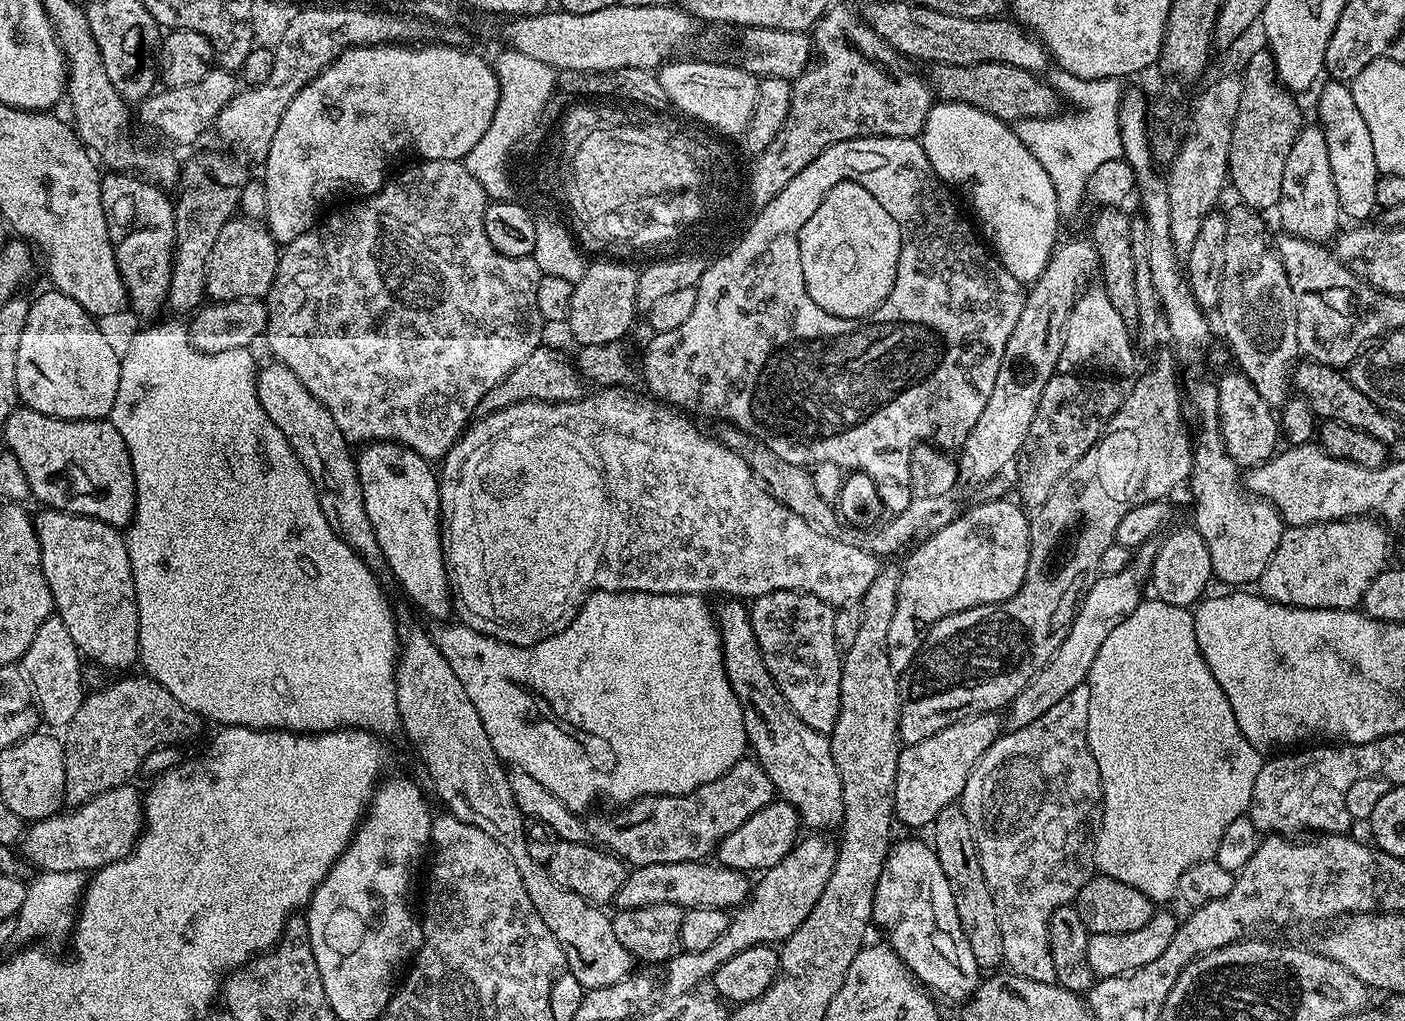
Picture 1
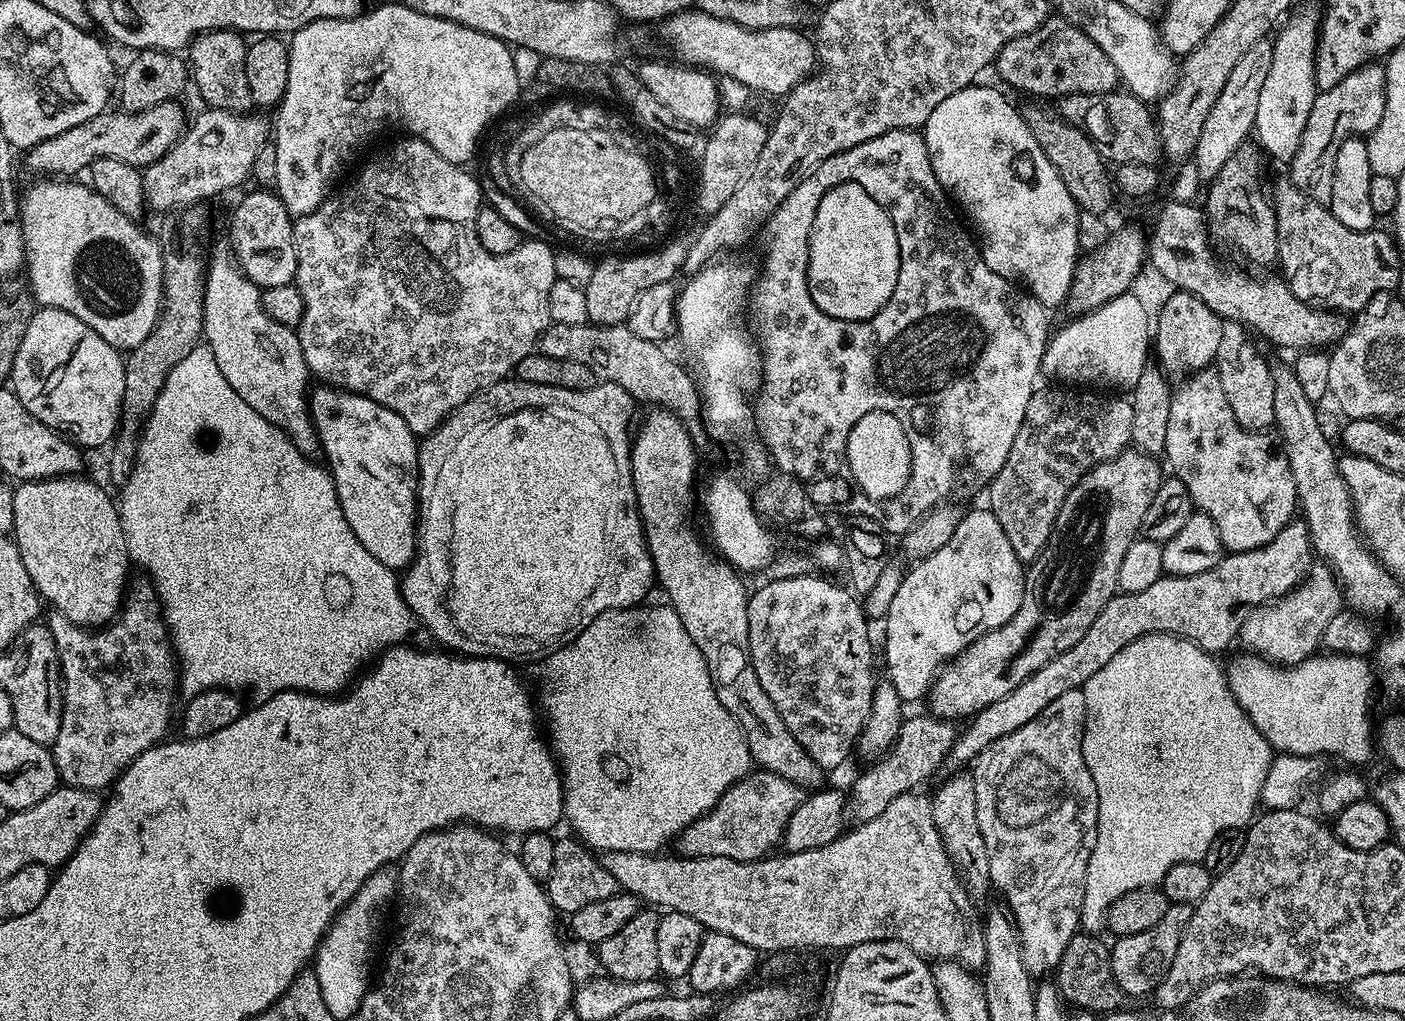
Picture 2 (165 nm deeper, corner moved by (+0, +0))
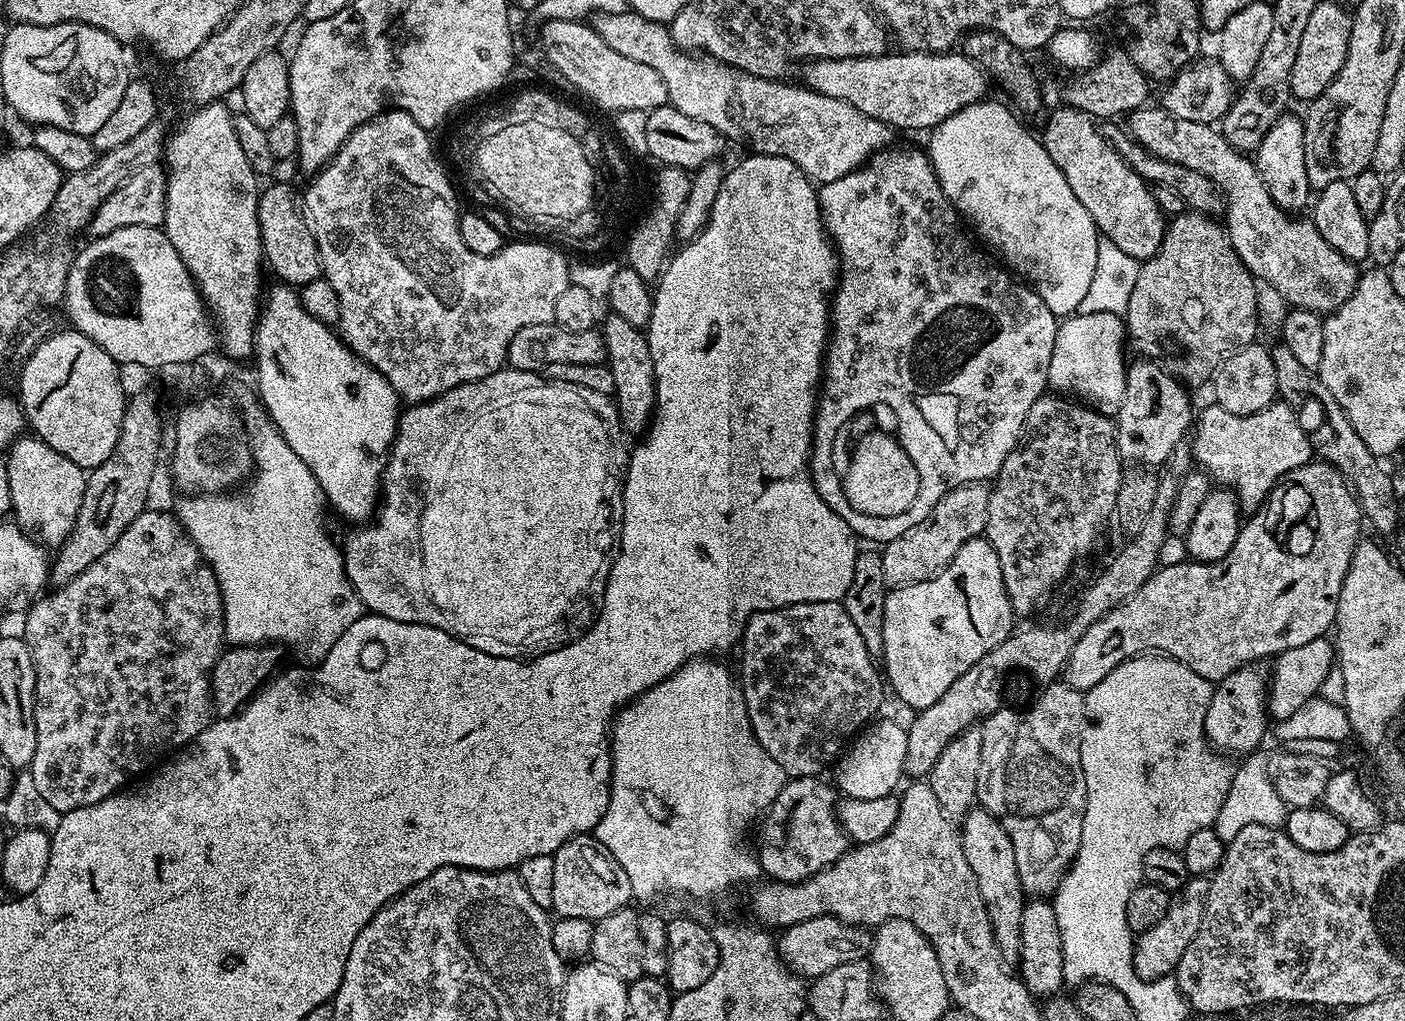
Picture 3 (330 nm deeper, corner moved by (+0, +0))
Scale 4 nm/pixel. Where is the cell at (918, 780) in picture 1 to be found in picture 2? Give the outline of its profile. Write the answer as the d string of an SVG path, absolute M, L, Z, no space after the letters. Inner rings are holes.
M1296 518L1292 523L1287 524L1266 546L1255 548L1249 552L1233 552L1225 555L1220 565L1217 568L1211 568L1209 572L1190 574L1189 576L1165 574L1158 582L1154 582L1154 586L1150 586L1146 590L1138 590L1138 594L1120 592L1112 596L1110 602L1106 602L1106 606L1102 606L1102 614L1098 614L1098 618L1094 618L1094 622L1090 622L1090 630L1086 630L1086 634L1082 638L1078 638L1078 642L1074 642L1074 646L1070 646L1070 650L1062 650L1062 654L1058 654L1058 658L1046 662L1046 666L1042 666L1042 670L1030 674L1030 678L1026 678L1026 682L1014 686L1014 690L1010 690L1010 694L998 698L998 702L990 702L990 706L986 706L971 717L969 724L972 725L965 732L963 729L957 735L954 746L948 752L947 767L952 767L952 770L960 770L963 769L960 768L963 764L971 765L986 746L990 746L998 738L1006 738L1006 734L1014 734L1014 730L1018 730L1022 726L1026 726L1026 722L1038 718L1038 714L1042 714L1042 710L1046 710L1046 706L1050 706L1050 702L1054 702L1054 698L1062 698L1062 694L1066 694L1066 690L1083 688L1085 682L1094 678L1094 674L1098 674L1098 670L1102 670L1102 666L1106 666L1106 662L1110 662L1110 658L1114 658L1114 654L1118 654L1118 650L1130 646L1130 642L1134 642L1146 634L1169 632L1171 636L1184 636L1187 640L1193 640L1202 650L1220 654L1220 651L1231 640L1235 641L1239 637L1244 619L1252 609L1292 591L1307 577L1313 564L1314 549L1308 533L1308 526L1303 519Z

